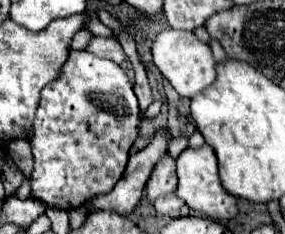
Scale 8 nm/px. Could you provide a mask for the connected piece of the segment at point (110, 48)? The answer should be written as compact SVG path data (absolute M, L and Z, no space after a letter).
M93 38L87 46L89 52L101 56L101 58L107 58L107 60L113 60L115 64L121 64L125 60L125 52L121 48L121 44L115 40L115 38Z

